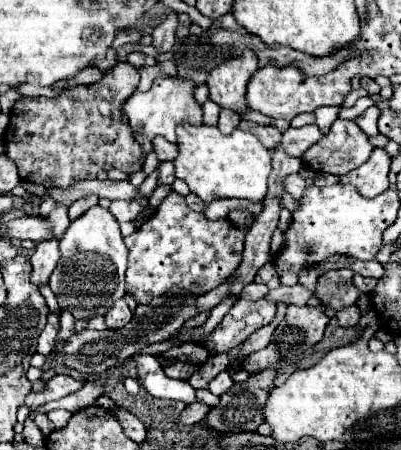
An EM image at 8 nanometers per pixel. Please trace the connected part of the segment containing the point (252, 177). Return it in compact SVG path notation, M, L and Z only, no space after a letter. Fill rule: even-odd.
M184 124L184 126L178 126L176 134L178 134L178 148L180 148L180 152L174 160L176 178L182 178L188 184L190 192L194 192L204 202L210 202L216 198L246 198L250 202L264 200L264 196L268 192L268 178L272 174L272 166L270 166L272 152L252 132L238 128L230 136L224 136L216 126Z

